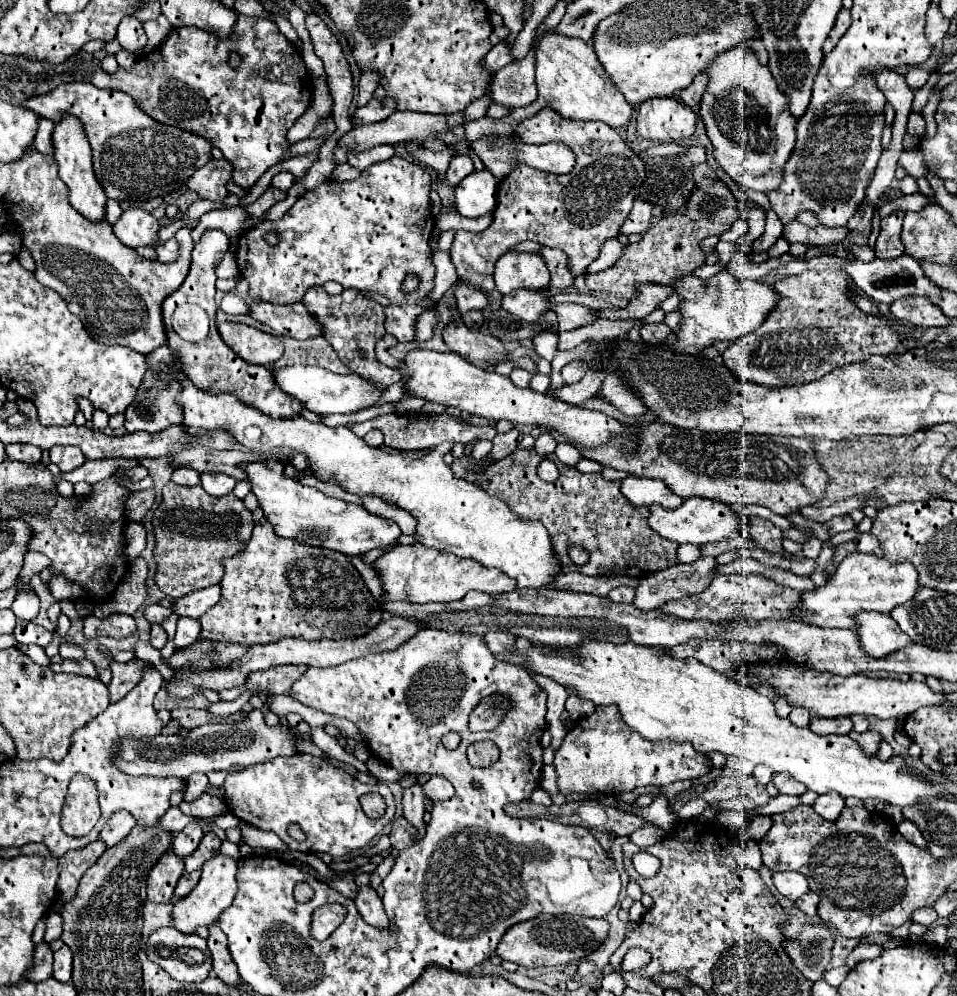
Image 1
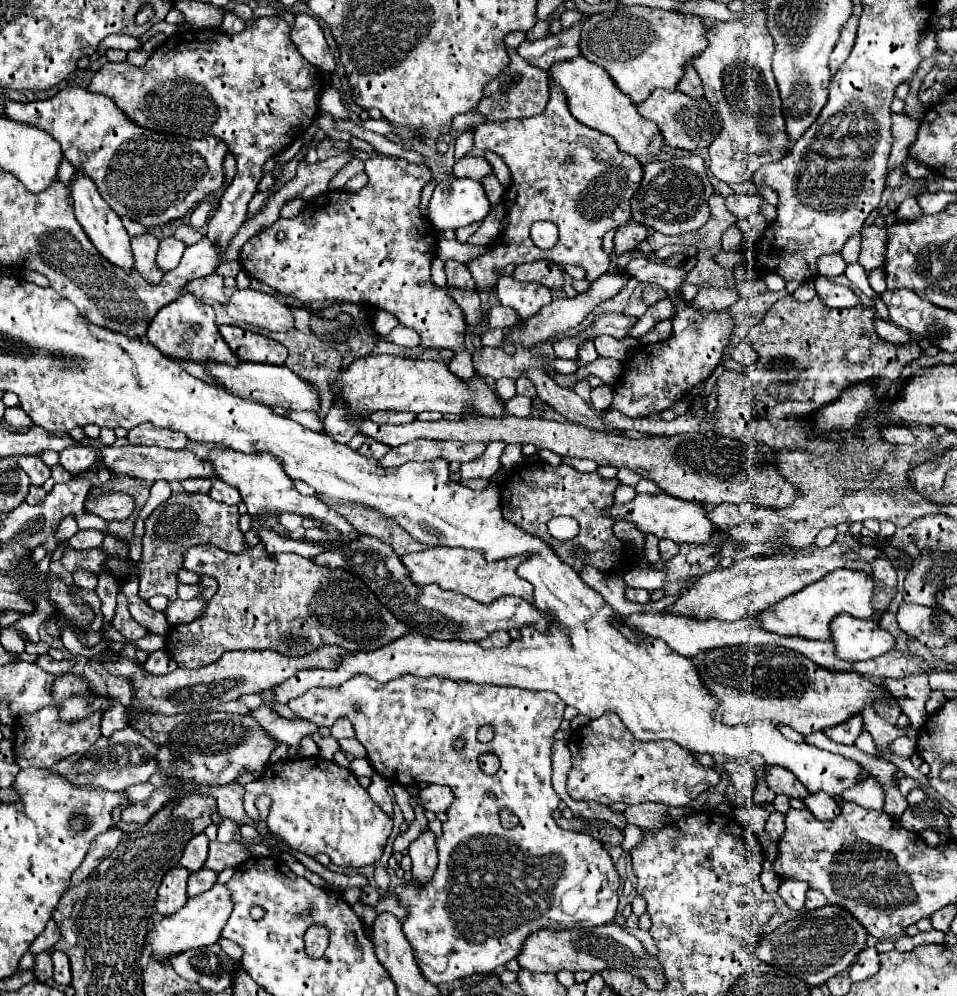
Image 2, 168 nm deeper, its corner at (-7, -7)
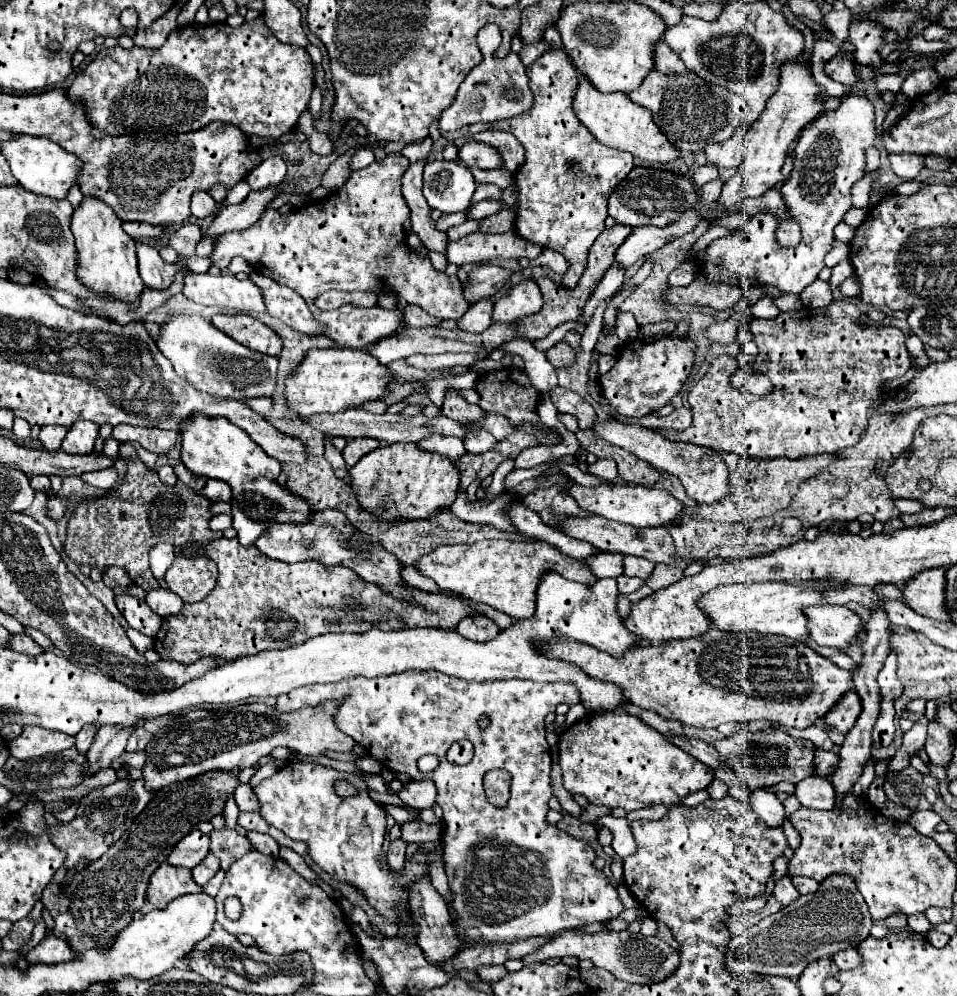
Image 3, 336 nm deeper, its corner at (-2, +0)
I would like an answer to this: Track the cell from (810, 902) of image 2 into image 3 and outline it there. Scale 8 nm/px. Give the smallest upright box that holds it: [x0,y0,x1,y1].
[793,877,819,895]

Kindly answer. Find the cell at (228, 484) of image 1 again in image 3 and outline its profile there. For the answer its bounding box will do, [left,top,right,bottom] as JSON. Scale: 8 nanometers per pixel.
[201,479,231,501]

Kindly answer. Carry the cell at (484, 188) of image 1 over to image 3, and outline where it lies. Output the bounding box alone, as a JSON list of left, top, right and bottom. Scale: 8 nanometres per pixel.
[423,161,477,213]

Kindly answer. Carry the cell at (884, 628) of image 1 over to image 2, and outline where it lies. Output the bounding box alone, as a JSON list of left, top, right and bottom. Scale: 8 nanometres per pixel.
[830,614,894,662]

